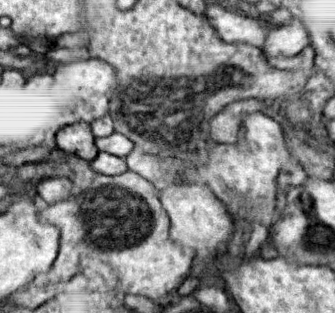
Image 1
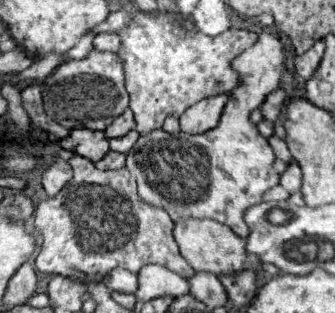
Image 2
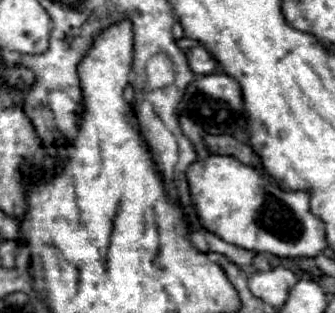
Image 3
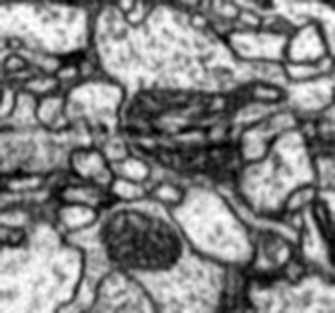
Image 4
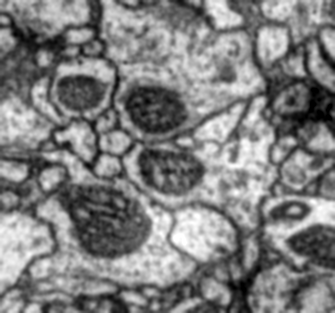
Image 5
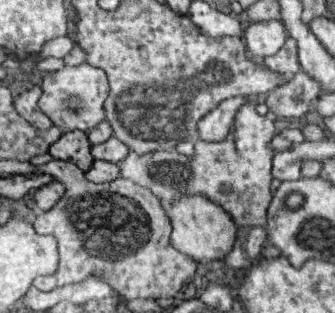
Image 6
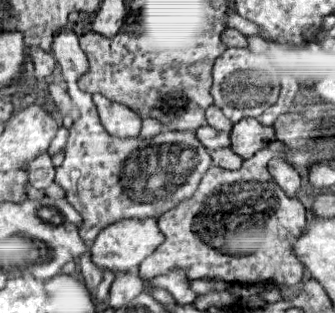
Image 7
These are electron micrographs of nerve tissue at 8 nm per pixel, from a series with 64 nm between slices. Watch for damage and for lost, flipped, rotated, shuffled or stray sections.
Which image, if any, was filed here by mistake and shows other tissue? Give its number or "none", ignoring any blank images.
3

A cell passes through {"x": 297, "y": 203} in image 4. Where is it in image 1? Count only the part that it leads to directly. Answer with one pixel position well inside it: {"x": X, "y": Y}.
{"x": 294, "y": 175}

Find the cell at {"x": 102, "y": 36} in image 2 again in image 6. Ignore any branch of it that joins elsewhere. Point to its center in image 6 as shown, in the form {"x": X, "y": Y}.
{"x": 76, "y": 56}

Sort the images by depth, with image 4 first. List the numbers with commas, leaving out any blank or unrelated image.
4, 1, 6, 5, 7, 2

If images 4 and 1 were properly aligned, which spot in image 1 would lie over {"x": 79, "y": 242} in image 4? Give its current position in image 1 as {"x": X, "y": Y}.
{"x": 59, "y": 218}

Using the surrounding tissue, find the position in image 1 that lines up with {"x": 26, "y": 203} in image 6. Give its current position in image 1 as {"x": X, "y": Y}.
{"x": 27, "y": 193}

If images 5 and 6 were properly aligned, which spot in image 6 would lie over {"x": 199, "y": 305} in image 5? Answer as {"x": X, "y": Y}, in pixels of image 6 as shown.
{"x": 199, "y": 307}

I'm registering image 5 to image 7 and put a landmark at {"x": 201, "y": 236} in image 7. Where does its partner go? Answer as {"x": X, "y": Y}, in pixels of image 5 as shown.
{"x": 138, "y": 240}

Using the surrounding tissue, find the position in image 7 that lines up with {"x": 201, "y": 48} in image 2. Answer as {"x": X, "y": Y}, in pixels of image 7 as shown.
{"x": 121, "y": 46}

